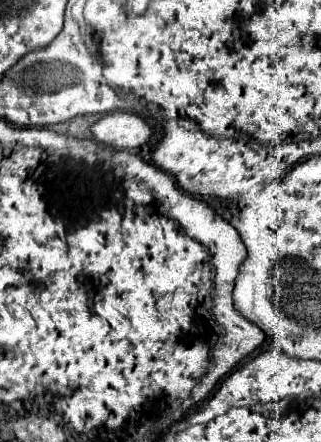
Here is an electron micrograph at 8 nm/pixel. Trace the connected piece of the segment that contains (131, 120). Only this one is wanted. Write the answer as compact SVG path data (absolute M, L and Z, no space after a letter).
M115 111L115 113L101 117L91 127L91 131L93 131L95 141L107 143L115 149L141 147L153 135L153 129L145 119L133 113L125 113L125 111Z

